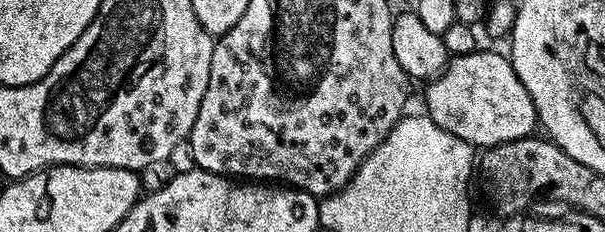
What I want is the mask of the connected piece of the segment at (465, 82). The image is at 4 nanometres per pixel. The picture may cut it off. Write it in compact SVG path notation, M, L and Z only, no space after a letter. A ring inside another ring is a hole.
M478 49L470 55L454 55L440 75L428 80L425 91L425 107L430 119L435 121L447 133L455 133L467 141L474 149L488 149L516 139L527 139L537 127L537 107L533 104L533 95L528 91L526 80L517 76L518 68L504 54L497 51Z

